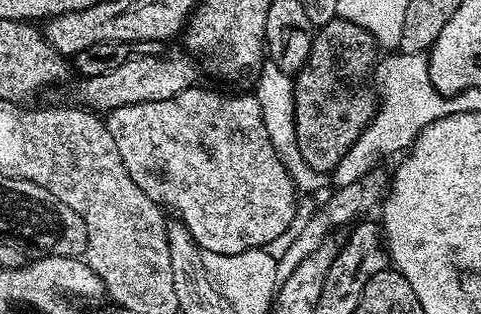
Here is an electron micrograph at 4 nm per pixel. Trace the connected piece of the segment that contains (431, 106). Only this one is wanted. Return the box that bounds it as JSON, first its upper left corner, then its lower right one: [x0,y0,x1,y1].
[332,51,464,188]

